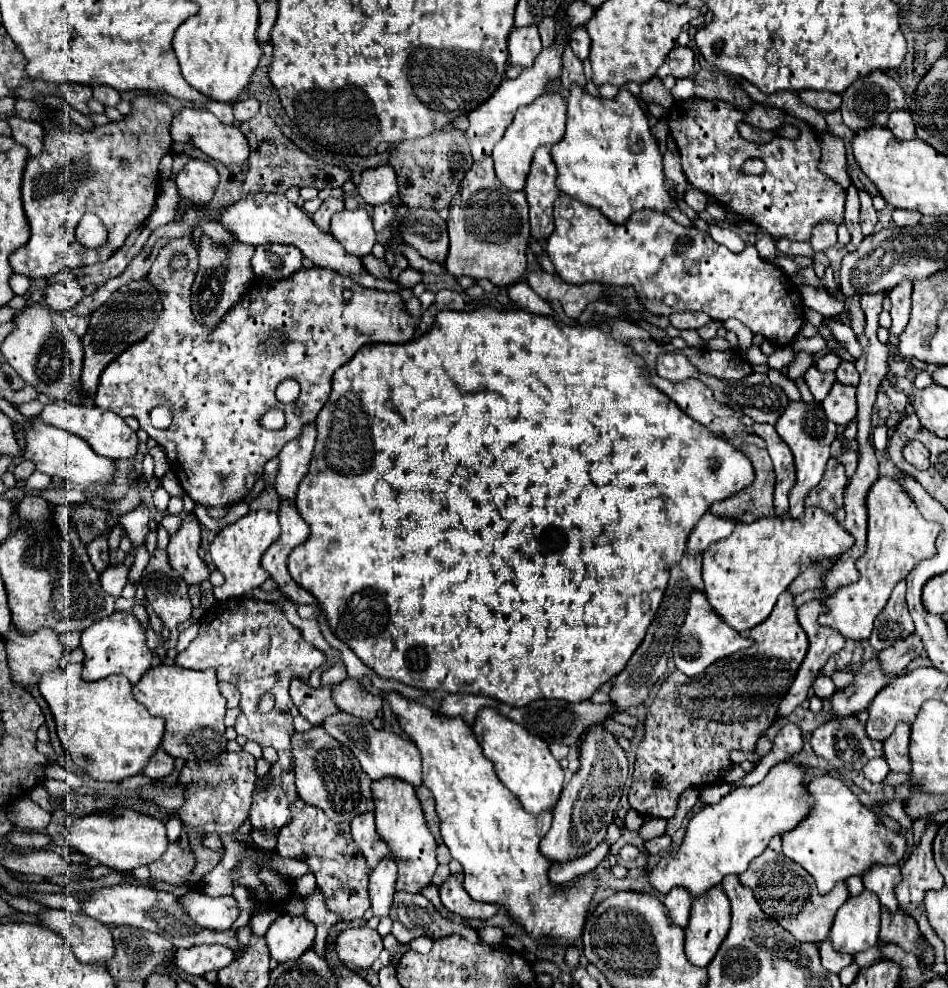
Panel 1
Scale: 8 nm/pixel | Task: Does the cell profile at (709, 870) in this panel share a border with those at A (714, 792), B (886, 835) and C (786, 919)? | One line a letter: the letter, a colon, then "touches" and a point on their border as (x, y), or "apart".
A: touches (720, 799)
B: touches (806, 815)
C: touches (754, 859)

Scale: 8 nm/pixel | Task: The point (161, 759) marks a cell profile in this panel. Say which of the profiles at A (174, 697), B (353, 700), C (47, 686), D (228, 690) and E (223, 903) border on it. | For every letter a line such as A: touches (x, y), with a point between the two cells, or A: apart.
A: touches (167, 752)
B: apart
C: touches (148, 758)
D: apart
E: apart

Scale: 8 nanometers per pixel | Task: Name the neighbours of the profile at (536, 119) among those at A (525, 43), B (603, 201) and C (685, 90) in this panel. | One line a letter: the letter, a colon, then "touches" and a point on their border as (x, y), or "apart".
A: apart
B: touches (565, 120)
C: apart

